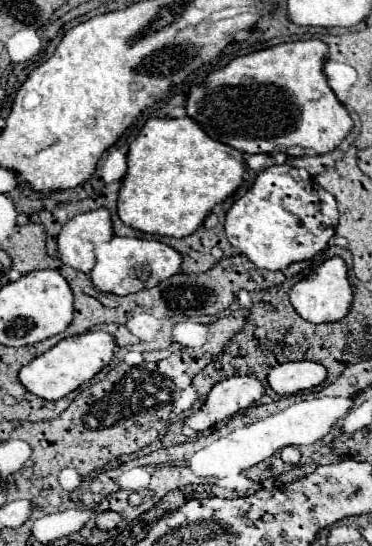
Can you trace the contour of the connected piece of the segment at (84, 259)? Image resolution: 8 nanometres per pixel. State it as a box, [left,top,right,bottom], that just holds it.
[57,207,113,273]

